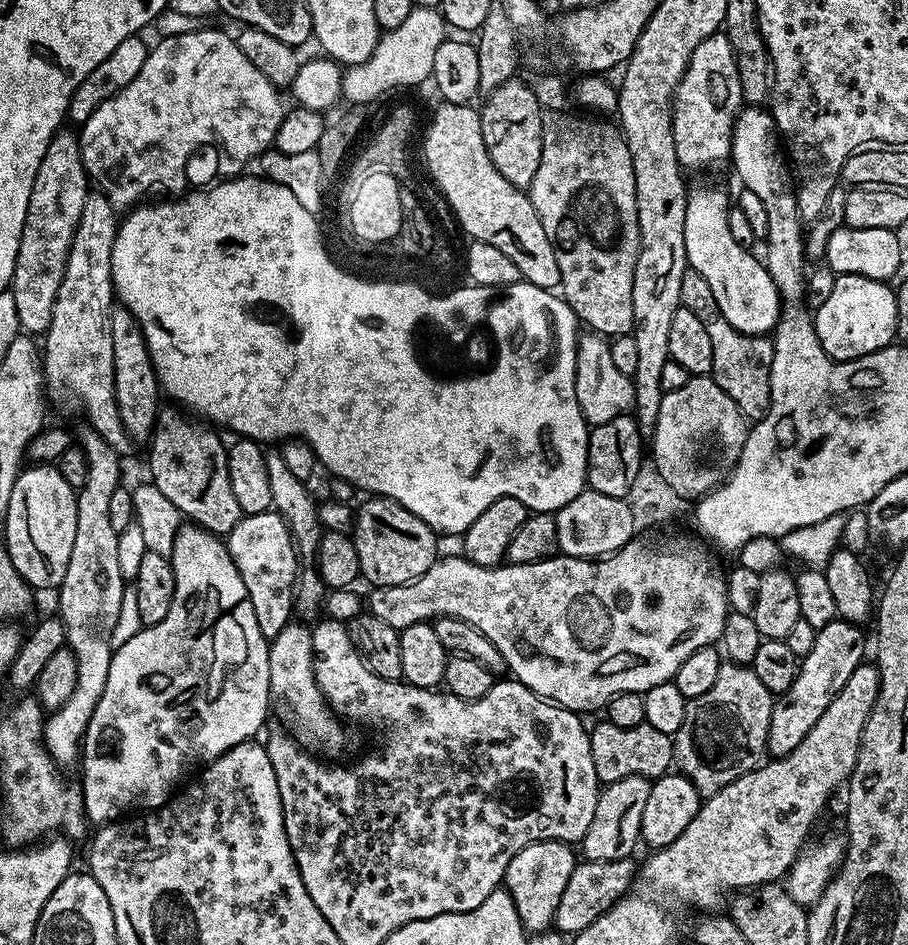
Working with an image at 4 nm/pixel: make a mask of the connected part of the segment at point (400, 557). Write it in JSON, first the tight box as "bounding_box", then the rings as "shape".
{"bounding_box":[350,495,438,588],"shape":[[[369,495],[364,498],[364,501],[362,500],[359,501],[360,508],[358,504],[355,509],[354,527],[350,533],[354,546],[358,550],[358,566],[361,577],[365,581],[368,579],[369,585],[377,588],[402,586],[422,578],[422,574],[426,574],[426,570],[430,570],[430,566],[438,559],[437,533],[433,532],[430,526],[426,526],[426,522],[422,522],[422,518],[418,518],[418,514],[410,514],[410,510],[406,510],[406,506],[402,506],[390,498]]]}

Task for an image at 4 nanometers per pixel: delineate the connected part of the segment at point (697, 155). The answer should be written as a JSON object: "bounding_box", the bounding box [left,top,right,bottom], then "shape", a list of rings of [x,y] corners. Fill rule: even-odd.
{"bounding_box":[672,34,742,169],"shape":[[[717,34],[706,38],[698,50],[694,50],[692,61],[672,95],[675,154],[683,169],[706,168],[709,164],[729,159],[733,126],[742,99],[738,66],[728,37]]]}

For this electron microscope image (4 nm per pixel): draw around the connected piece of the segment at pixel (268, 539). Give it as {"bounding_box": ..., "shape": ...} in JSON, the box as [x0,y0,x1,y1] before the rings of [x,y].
{"bounding_box":[226,510,302,638],"shape":[[[269,510],[262,514],[241,515],[238,526],[228,532],[226,543],[234,566],[238,566],[238,574],[242,574],[242,582],[246,582],[246,594],[250,598],[250,606],[254,606],[254,618],[258,618],[258,630],[262,630],[266,638],[276,636],[293,619],[296,582],[302,568],[292,532],[275,510]]]}

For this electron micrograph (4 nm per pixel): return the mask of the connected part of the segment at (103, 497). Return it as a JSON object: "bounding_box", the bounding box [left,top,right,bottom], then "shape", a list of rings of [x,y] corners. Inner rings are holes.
{"bounding_box":[44,426,126,766],"shape":[[[84,426],[80,436],[78,432],[78,444],[86,454],[90,475],[86,477],[86,486],[79,489],[76,497],[78,530],[74,530],[74,547],[70,549],[70,566],[66,566],[66,578],[62,578],[58,589],[58,595],[60,595],[58,615],[64,623],[66,647],[72,651],[78,662],[78,686],[74,688],[74,694],[70,694],[70,702],[66,702],[66,706],[51,713],[44,725],[44,746],[60,766],[72,764],[75,760],[77,763],[82,752],[84,731],[94,714],[94,706],[98,706],[98,698],[102,698],[102,690],[106,690],[106,674],[110,674],[110,662],[114,651],[112,647],[114,626],[118,622],[118,610],[122,610],[122,594],[126,587],[126,582],[122,578],[122,569],[118,566],[120,533],[114,530],[114,525],[110,522],[110,498],[114,495],[114,490],[121,487],[122,484],[122,480],[120,480],[121,457],[91,426]]]}

